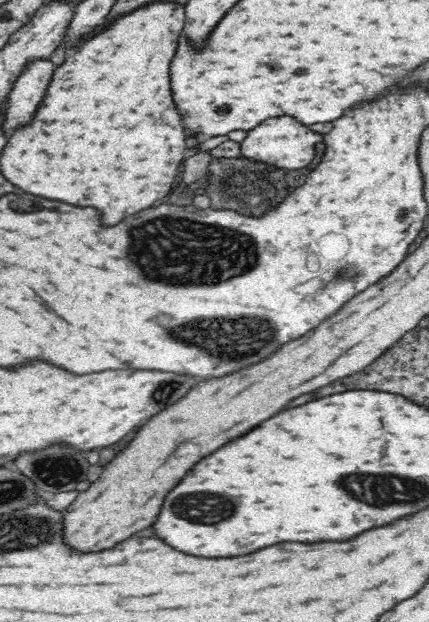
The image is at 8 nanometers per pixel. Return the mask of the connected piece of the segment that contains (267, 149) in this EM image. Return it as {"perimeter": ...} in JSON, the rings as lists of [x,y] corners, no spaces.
{"perimeter":[[[276,117],[254,127],[241,141],[240,151],[242,159],[252,163],[270,165],[280,170],[296,170],[312,163],[316,153],[316,143],[320,141],[322,141],[320,133],[294,121],[294,117]]]}

